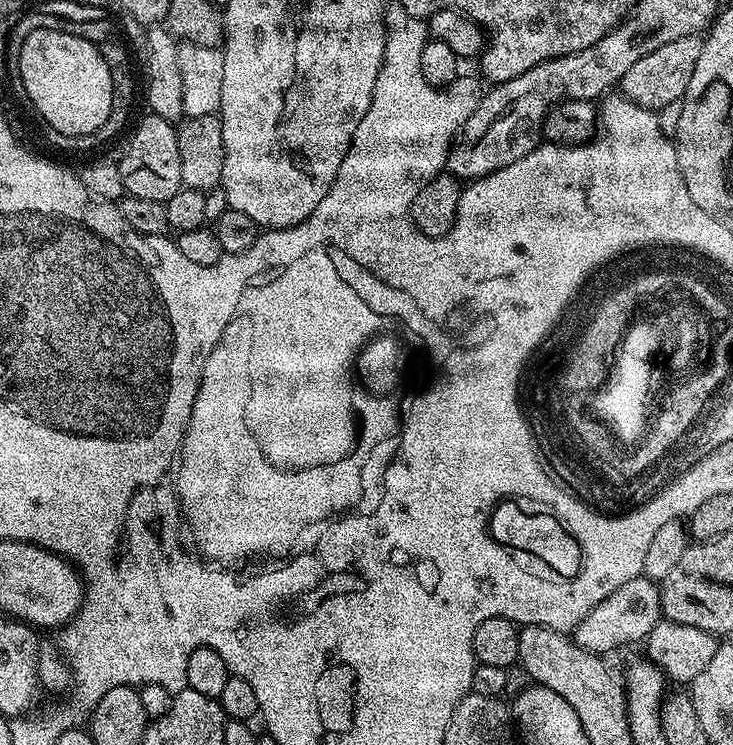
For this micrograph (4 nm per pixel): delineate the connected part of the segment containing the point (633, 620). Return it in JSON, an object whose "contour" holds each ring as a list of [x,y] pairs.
{"contour":[[[641,574],[630,578],[610,598],[602,598],[598,606],[589,608],[586,618],[577,626],[574,639],[582,650],[605,654],[604,652],[616,652],[627,644],[636,644],[647,641],[650,630],[662,619],[660,610],[660,588],[657,581],[649,580]]]}

